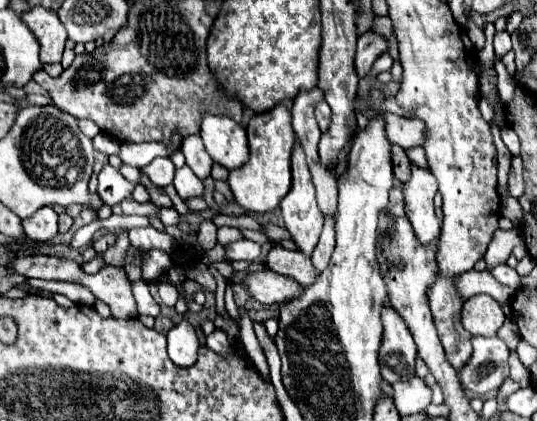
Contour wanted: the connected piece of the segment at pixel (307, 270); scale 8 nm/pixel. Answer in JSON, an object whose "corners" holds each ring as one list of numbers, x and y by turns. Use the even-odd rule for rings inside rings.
{"corners":[[280,244,268,252,266,264,270,270,290,276,296,282,300,282,302,286,312,286,318,280,318,272,314,270,314,264,308,256,302,256,300,252,286,250]]}

